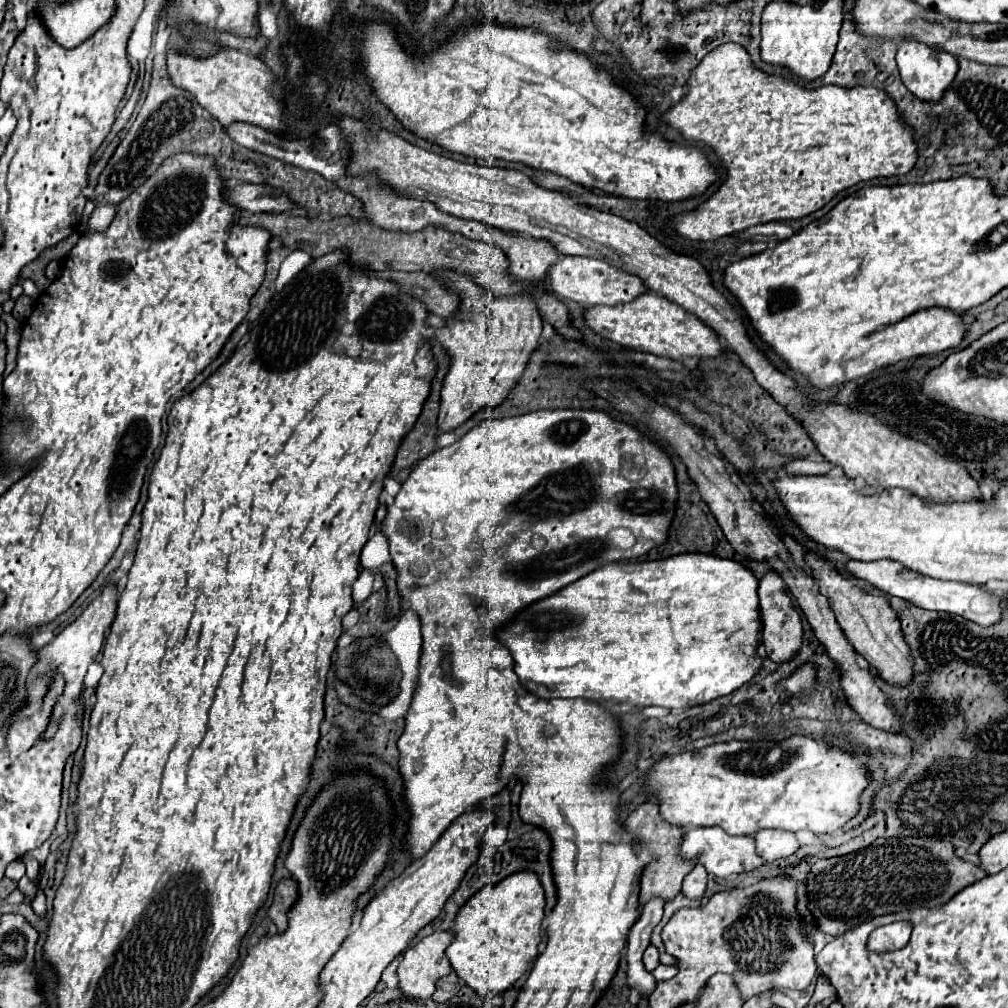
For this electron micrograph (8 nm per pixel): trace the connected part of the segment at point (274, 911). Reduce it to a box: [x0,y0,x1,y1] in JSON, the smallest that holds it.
[269,880,299,932]

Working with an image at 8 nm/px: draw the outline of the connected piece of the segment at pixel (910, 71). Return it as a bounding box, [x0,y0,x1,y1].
[897,42,959,102]

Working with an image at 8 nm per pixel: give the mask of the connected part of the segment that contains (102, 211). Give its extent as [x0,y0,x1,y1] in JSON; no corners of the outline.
[81,204,117,232]

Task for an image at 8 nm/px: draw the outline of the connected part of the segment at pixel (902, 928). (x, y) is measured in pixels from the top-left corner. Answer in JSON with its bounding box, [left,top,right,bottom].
[867,920,913,952]

